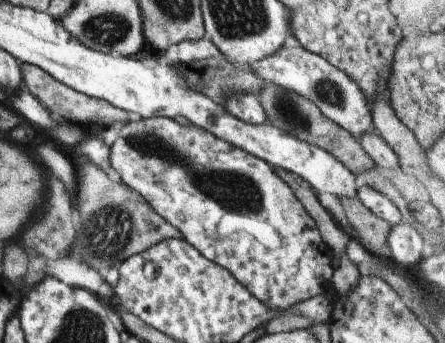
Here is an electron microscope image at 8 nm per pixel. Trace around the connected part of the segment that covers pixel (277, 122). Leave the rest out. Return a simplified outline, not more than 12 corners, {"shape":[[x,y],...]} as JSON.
{"shape":[[269,82],[267,123],[330,153],[354,175],[376,168],[355,137],[306,97]]}

